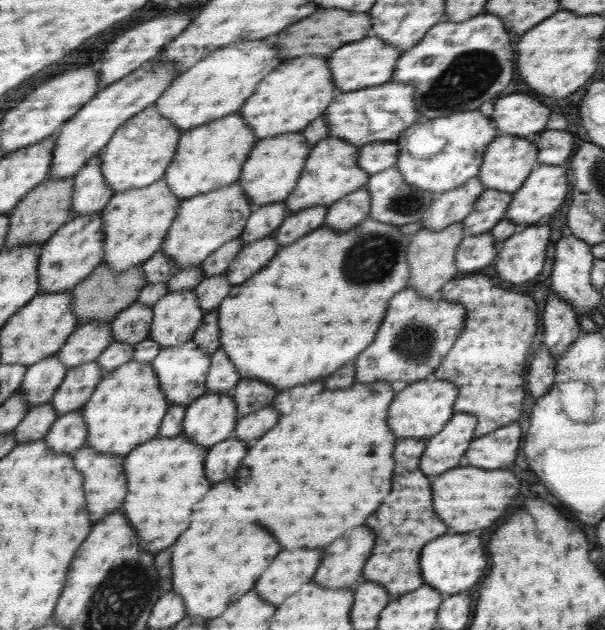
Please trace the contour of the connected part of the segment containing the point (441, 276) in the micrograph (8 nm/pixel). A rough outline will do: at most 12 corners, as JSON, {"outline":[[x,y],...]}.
{"outline":[[462,221],[411,235],[406,289],[440,300],[460,275]]}

